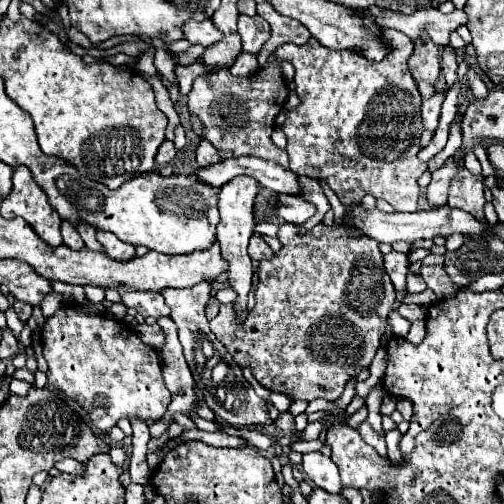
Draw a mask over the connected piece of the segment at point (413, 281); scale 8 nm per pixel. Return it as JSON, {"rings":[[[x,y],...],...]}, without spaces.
{"rings":[[[410,272],[408,273],[406,284],[406,292],[408,294],[420,293],[426,288],[427,285],[420,274],[416,275]]]}

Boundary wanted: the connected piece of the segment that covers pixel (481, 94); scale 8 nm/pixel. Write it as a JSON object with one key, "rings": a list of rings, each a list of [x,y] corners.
{"rings":[[[468,69],[468,83],[470,83],[470,89],[472,89],[472,93],[474,93],[474,97],[478,99],[478,101],[484,101],[486,97],[488,97],[488,89],[486,89],[486,85],[480,81],[480,79],[472,79],[472,73],[476,73],[474,69]]]}

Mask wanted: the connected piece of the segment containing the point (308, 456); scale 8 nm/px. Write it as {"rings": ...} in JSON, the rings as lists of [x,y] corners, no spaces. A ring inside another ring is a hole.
{"rings":[[[320,451],[304,453],[302,469],[316,487],[320,487],[328,493],[340,493],[342,483],[340,483],[338,467],[334,465],[334,461],[330,457],[324,457]]]}

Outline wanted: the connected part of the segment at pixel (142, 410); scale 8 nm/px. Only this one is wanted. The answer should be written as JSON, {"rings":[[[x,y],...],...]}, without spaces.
{"rings":[[[66,303],[52,317],[46,319],[42,329],[42,355],[48,361],[48,385],[62,391],[66,397],[76,401],[82,409],[90,427],[98,431],[110,431],[122,417],[132,419],[160,419],[170,405],[170,391],[162,379],[162,367],[158,353],[144,345],[140,337],[124,323],[106,315],[86,315],[78,305]]]}

